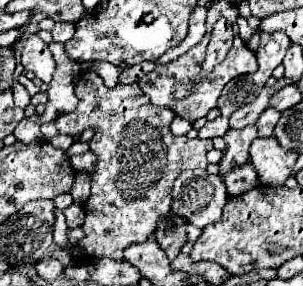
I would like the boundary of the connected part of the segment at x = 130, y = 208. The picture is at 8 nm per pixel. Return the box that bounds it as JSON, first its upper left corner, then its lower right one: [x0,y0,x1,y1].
[55,70,213,262]

